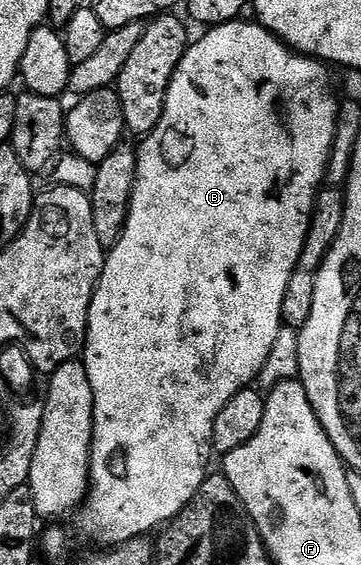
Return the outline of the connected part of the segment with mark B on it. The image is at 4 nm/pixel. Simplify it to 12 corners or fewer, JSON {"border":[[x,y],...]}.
{"border":[[186,48],[92,297],[86,531],[196,497],[334,147],[327,64]]}

